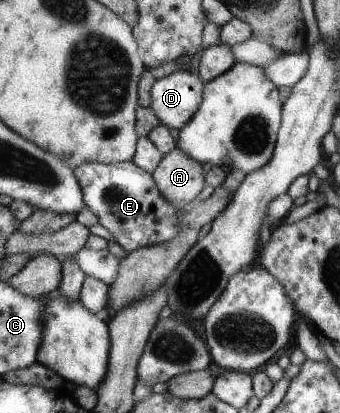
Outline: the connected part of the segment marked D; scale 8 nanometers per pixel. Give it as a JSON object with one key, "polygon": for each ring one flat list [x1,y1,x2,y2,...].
{"polygon":[[188,69,169,73,152,84,149,107,160,124,182,129,199,109,203,85,201,77]]}

